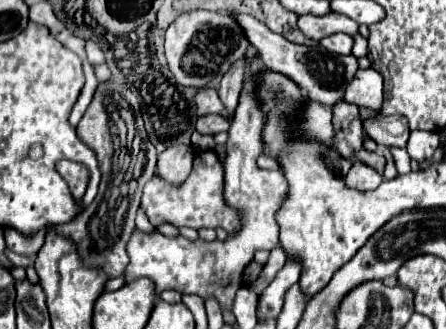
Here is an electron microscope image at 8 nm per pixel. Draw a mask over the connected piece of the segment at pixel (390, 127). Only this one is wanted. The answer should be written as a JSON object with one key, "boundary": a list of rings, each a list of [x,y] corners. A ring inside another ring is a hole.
{"boundary":[[[380,115],[372,123],[362,123],[368,137],[372,137],[382,147],[406,147],[410,129],[404,115]]]}

